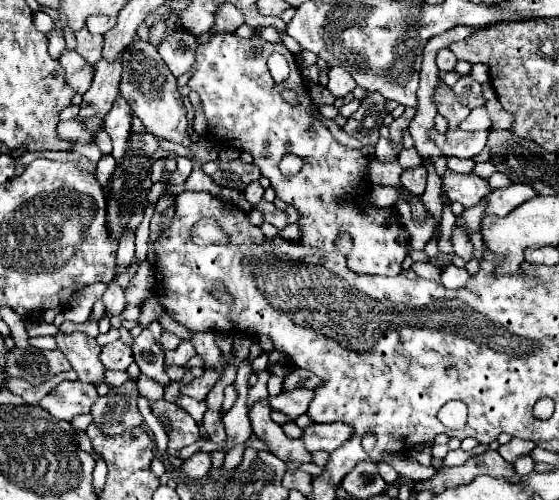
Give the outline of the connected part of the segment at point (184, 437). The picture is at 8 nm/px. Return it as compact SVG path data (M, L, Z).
M155 401L151 403L153 415L159 417L167 417L169 419L169 453L175 455L175 451L179 451L185 445L191 445L199 439L199 427L193 421L193 417L183 411L179 405L169 403L169 401Z

